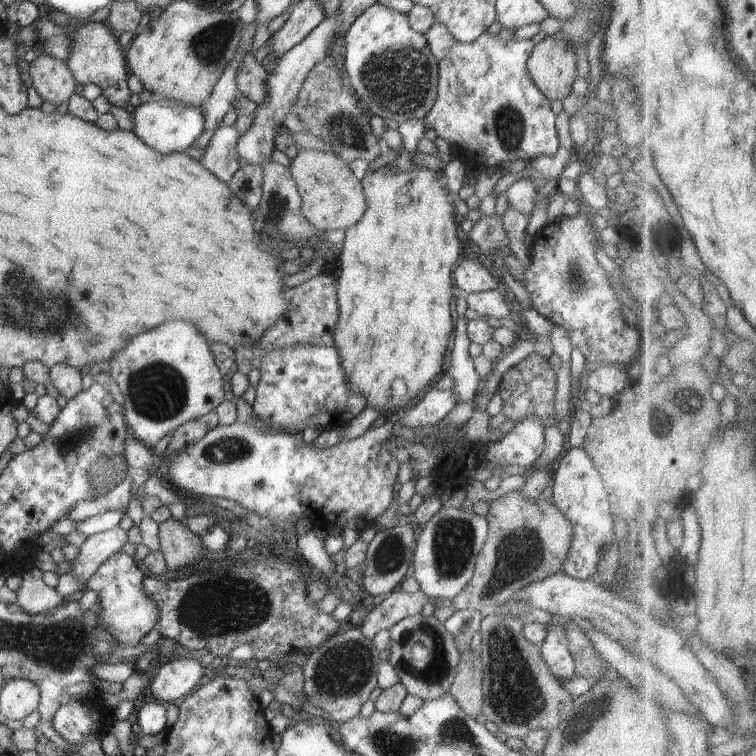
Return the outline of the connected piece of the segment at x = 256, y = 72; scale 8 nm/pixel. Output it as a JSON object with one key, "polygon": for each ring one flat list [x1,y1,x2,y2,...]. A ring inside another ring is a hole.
{"polygon":[[248,51,240,62,236,74,237,90,243,93,244,97,260,104,267,93,265,86,267,76,268,72,263,68,263,65,257,62,255,56]]}

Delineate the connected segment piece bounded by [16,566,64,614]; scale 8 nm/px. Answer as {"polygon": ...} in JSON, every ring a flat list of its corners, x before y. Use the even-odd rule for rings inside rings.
{"polygon":[[36,566,24,570,22,583,17,591,16,603,32,614,41,613,64,602,64,597,55,588,44,583,42,573]]}

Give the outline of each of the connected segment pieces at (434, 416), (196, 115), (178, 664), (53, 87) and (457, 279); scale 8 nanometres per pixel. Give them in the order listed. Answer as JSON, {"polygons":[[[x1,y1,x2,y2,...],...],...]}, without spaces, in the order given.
{"polygons":[[[428,388,424,398,414,408,406,410,398,423,416,428,422,425,434,425,446,418,451,410,459,406,454,391]],[[155,97,152,101,141,103,134,110,130,130,143,144,161,154,183,153,193,145,203,133,203,113,187,103]],[[196,659,167,660,151,674,148,690,160,702,177,703,191,688,198,688,203,674,204,667]],[[39,55,30,66,30,78,42,101,48,101,56,107,66,104,75,94,76,80,64,61]],[[466,256,452,273,455,290,469,295,500,288,499,275,494,275,484,267,482,258]]]}

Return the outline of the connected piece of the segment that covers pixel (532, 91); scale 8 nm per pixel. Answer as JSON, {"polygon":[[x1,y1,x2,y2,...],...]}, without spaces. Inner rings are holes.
{"polygon":[[435,22,434,26,428,30,425,34,428,48,437,60,439,68,439,77,437,80,437,97,434,106,427,112,427,115,422,119,422,122,426,125,427,129,432,128,436,132,437,136,444,138,446,142,454,144,454,146,462,146,462,152,464,156,470,160,470,154,474,154,474,162,478,164,484,164,486,167,498,167,501,162,514,161,522,158,522,160,534,160,538,156,554,156,558,152,560,144,558,143,558,135,555,129,555,119,557,114,554,114,550,107,550,101,543,92,538,90,538,87,534,84,531,79,529,72,527,71,527,60,533,52,535,44,532,40,519,40,516,41,514,38,507,43,498,42,498,36,491,36,488,32,482,33,474,42,461,43,458,42,447,30,446,26,442,23]]}

